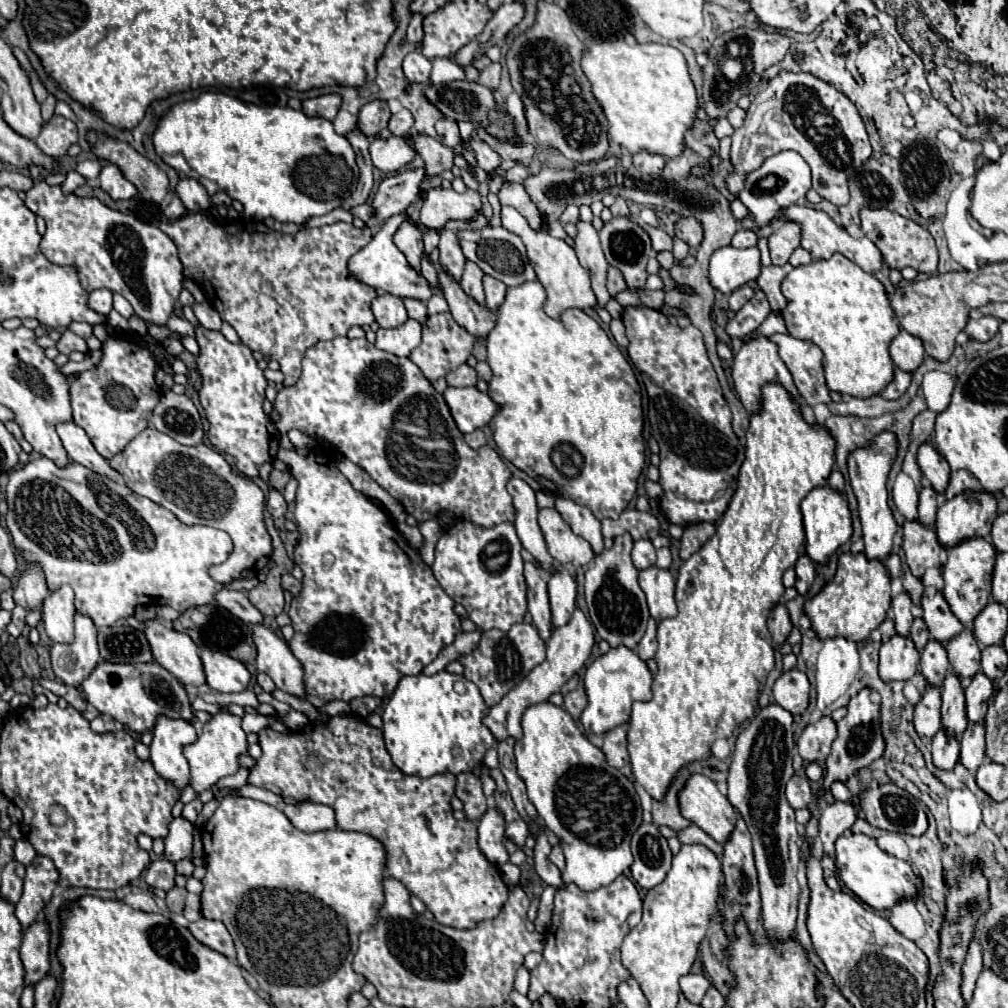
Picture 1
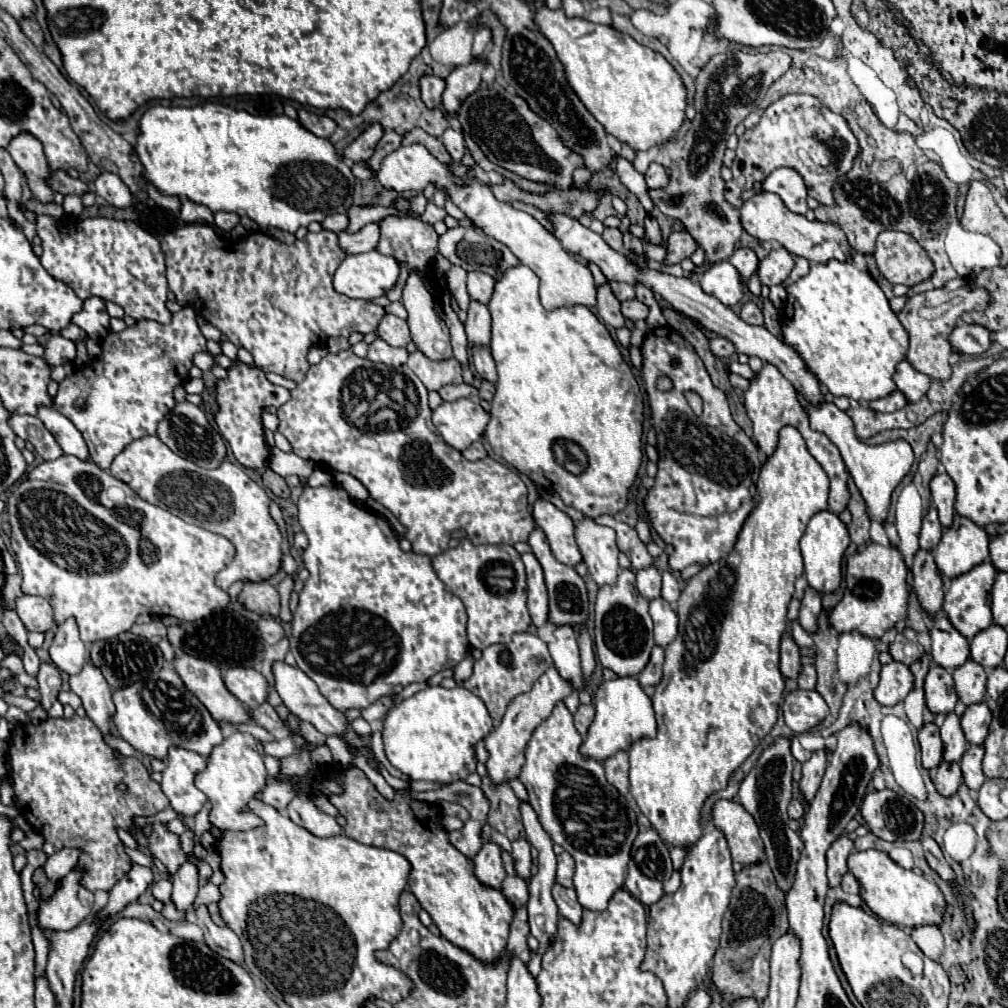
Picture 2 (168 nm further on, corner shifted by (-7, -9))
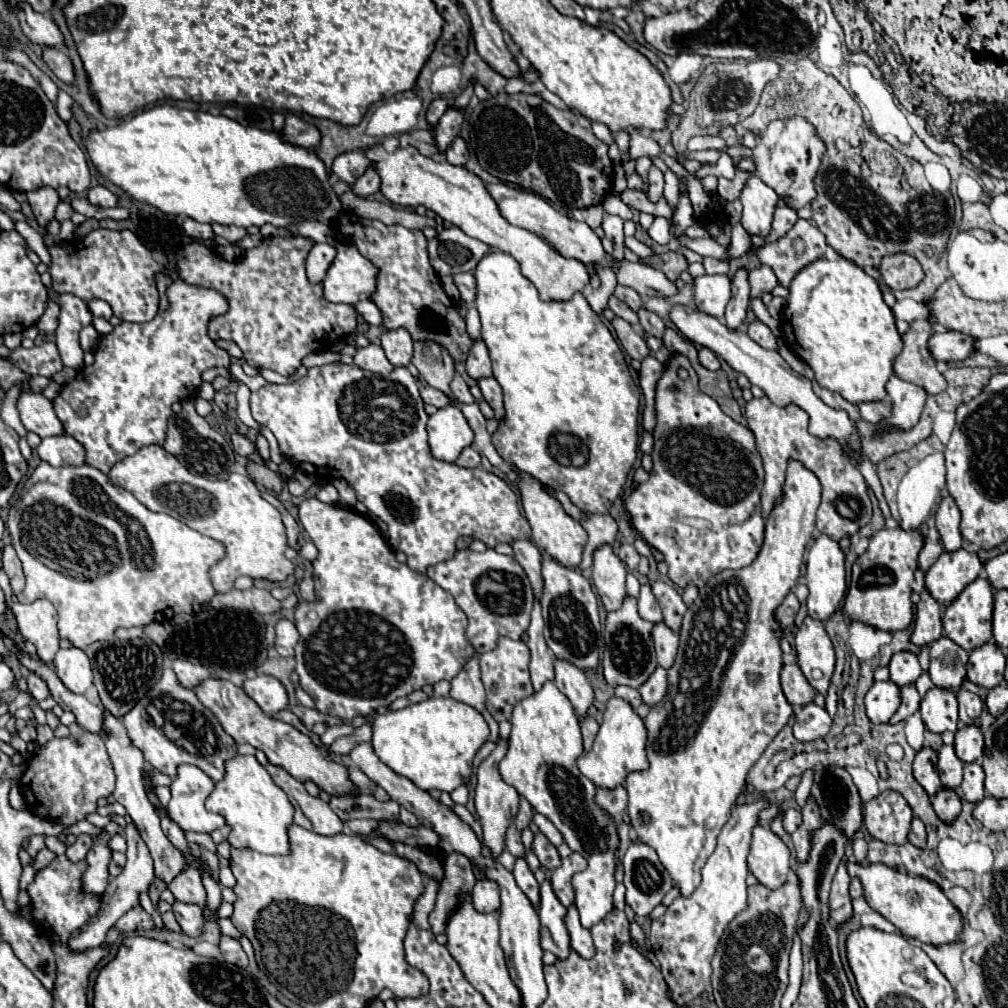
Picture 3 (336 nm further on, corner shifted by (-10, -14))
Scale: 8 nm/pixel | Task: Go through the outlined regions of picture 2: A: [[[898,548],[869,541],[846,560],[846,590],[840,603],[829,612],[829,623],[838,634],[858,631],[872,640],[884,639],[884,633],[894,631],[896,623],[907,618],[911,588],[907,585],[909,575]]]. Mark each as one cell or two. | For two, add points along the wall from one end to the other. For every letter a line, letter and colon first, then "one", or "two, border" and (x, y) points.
A: one

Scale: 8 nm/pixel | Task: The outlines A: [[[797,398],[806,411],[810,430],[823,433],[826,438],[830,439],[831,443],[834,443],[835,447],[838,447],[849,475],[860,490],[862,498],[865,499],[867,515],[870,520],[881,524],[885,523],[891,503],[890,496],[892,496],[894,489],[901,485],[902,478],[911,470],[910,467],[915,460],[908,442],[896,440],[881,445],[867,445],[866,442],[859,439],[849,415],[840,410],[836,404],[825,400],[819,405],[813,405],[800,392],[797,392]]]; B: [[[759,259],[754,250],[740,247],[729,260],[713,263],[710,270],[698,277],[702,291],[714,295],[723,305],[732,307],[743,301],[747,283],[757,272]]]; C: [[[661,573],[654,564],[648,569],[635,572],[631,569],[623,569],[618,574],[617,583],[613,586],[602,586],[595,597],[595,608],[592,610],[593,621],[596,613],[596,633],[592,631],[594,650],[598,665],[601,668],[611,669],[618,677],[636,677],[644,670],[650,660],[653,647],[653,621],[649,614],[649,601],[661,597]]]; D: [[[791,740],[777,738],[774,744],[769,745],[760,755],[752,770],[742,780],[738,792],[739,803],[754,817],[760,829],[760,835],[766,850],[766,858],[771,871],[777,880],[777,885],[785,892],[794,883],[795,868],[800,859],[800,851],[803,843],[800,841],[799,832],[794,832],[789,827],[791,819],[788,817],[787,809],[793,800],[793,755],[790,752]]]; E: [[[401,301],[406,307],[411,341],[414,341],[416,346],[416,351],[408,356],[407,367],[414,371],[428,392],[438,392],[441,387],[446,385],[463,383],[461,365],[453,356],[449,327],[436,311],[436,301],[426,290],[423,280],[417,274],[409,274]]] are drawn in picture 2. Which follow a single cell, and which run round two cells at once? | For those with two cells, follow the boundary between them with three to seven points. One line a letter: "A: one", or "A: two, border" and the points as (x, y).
A: one
B: two, border (729, 260), (737, 273), (745, 286)
C: two, border (635, 572), (637, 592), (648, 601)
D: one
E: two, border (416, 350), (419, 350), (426, 357), (434, 361), (441, 361), (452, 356)

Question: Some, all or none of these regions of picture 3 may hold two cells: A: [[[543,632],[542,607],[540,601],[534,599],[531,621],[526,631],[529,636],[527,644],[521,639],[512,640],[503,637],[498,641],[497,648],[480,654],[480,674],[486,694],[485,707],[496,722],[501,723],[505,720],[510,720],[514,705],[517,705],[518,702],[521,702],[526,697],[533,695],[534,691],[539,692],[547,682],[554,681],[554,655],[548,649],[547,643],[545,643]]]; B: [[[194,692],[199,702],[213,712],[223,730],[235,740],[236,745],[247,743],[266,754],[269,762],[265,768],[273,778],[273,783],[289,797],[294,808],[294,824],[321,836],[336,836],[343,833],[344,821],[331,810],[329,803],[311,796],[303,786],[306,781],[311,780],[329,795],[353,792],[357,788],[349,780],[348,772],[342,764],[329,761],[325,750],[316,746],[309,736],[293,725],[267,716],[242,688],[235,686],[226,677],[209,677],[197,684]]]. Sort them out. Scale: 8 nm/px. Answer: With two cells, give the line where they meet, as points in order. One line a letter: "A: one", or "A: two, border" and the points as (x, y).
A: two, border (527, 644), (526, 646), (530, 653), (528, 665), (529, 678), (534, 690)
B: two, border (268, 763), (270, 762), (282, 767), (304, 782)

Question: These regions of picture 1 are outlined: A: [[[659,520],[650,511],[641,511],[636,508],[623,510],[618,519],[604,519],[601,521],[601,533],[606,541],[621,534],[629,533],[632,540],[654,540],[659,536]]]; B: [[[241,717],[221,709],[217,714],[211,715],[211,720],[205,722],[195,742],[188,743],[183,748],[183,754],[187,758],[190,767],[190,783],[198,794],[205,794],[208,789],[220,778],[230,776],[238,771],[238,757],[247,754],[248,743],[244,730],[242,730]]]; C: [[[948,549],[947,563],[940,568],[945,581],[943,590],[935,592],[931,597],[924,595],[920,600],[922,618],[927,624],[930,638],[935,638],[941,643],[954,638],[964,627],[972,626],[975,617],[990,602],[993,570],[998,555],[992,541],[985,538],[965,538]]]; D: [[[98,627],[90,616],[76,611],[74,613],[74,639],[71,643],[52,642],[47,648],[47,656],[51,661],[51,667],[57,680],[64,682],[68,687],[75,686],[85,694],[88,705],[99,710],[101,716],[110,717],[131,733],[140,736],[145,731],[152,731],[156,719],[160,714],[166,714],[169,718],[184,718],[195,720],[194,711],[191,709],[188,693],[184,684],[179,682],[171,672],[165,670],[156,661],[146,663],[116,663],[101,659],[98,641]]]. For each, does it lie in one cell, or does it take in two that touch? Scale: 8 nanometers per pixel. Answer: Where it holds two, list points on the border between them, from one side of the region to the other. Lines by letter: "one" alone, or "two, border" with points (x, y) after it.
A: one
B: one
C: two, border (942, 590), (942, 596), (950, 610), (964, 626)
D: two, border (102, 659), (80, 683), (80, 688)

